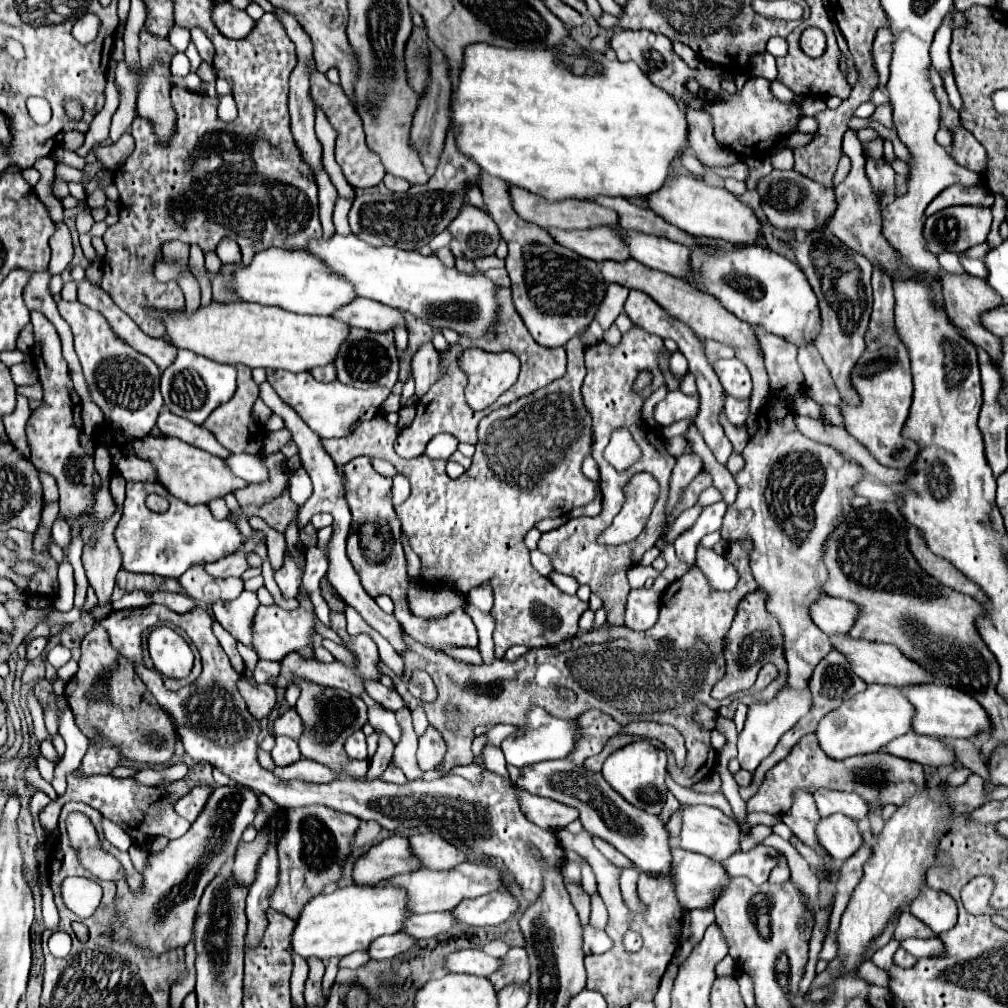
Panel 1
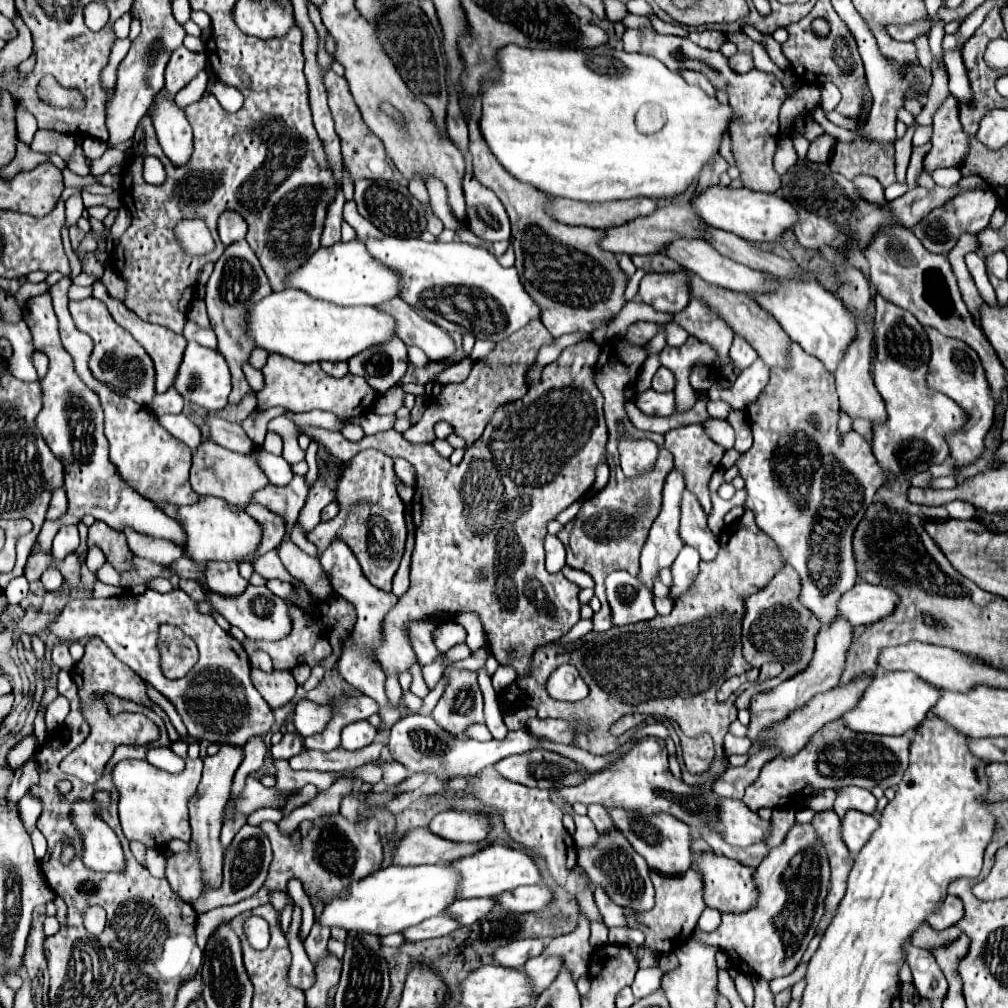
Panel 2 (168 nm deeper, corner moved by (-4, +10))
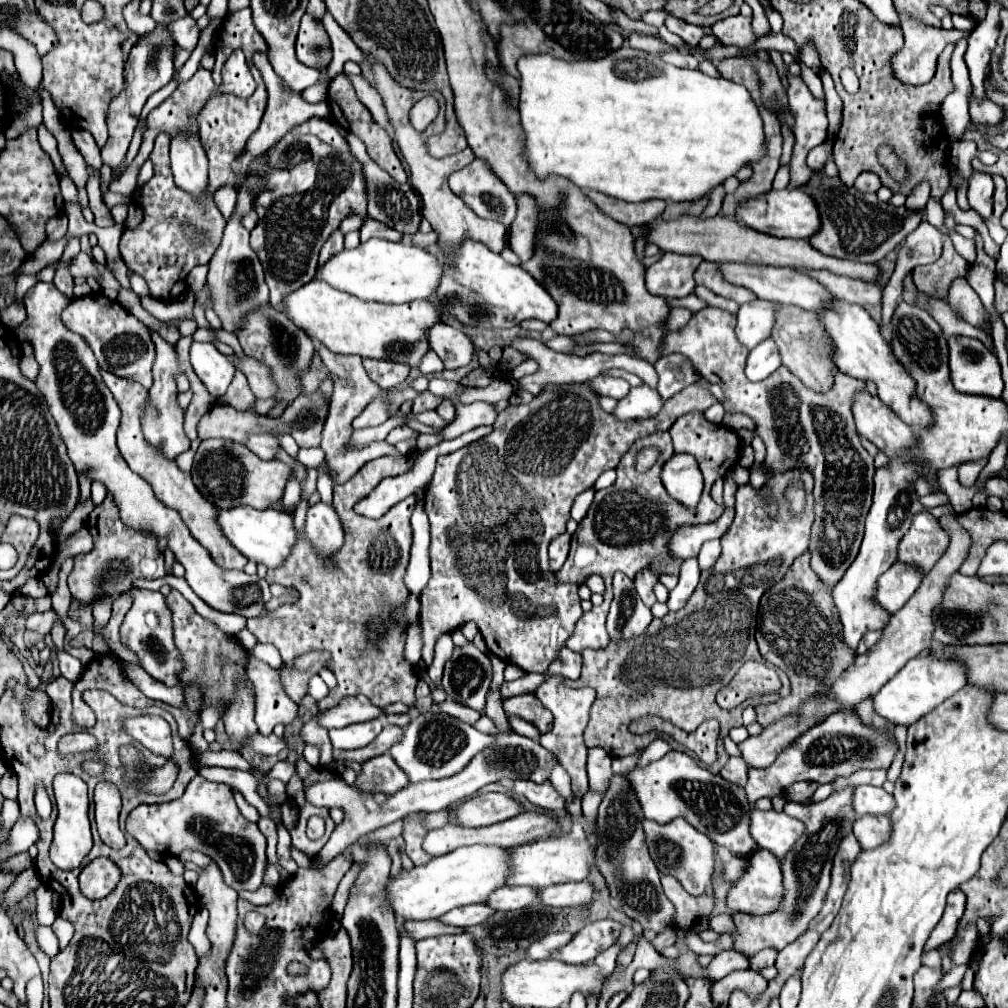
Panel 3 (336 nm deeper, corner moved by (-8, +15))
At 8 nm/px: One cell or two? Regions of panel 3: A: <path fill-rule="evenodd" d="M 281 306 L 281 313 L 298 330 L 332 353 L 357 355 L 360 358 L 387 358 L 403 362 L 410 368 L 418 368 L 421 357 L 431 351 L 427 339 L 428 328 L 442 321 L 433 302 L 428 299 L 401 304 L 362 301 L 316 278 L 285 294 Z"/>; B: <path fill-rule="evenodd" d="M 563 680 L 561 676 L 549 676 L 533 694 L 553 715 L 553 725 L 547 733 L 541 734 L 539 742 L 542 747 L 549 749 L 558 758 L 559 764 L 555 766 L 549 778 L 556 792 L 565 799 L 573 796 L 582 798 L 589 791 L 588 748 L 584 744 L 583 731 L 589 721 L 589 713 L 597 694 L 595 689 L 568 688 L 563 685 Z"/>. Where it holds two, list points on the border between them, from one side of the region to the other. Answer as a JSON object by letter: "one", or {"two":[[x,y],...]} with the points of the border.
{"A":"one","B":{"two":[[558,764],[569,776],[573,795]]}}

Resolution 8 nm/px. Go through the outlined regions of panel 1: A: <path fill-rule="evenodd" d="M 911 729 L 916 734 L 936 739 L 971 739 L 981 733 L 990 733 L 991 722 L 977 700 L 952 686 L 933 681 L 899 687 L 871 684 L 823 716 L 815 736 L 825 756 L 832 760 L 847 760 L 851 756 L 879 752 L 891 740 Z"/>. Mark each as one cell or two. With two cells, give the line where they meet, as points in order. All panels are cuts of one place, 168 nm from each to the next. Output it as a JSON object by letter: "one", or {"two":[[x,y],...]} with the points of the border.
{"A":{"two":[[899,687],[898,690],[913,708],[910,720],[911,728]]}}

